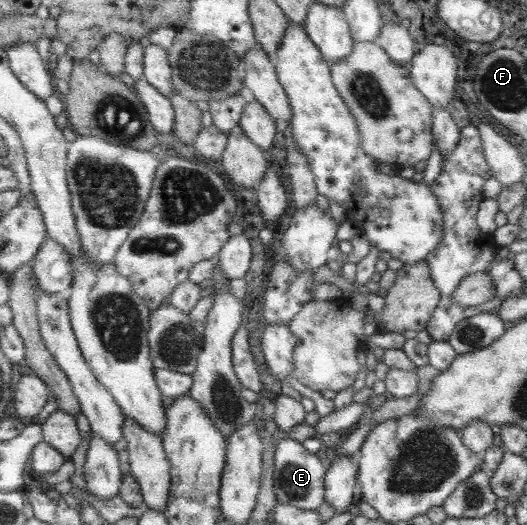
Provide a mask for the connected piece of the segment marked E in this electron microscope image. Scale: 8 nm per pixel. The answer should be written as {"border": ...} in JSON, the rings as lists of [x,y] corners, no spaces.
{"border":[[[285,437],[278,441],[275,451],[275,470],[273,471],[273,482],[277,499],[282,503],[290,503],[299,509],[318,509],[327,499],[326,497],[326,475],[328,470],[324,467],[322,459],[310,453],[302,442]]]}

